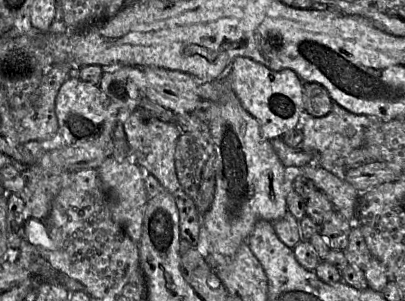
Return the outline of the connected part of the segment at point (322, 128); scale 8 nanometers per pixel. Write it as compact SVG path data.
M333 103L331 111L323 117L313 117L303 112L301 123L297 126L303 132L301 147L313 156L314 164L318 164L338 177L344 178L346 166L344 158L365 144L365 132L374 123L374 119L366 115L357 115L337 103Z

